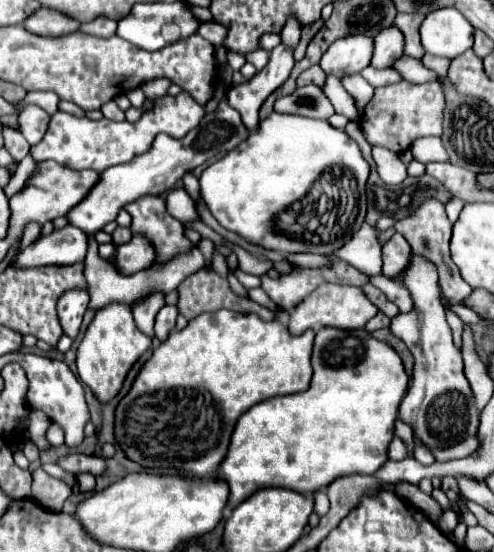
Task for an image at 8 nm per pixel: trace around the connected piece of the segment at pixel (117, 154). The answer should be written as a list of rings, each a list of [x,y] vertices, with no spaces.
[[[179,92],[177,96],[169,96],[169,94],[161,96],[159,100],[153,102],[153,106],[149,110],[143,112],[141,120],[135,124],[131,124],[127,120],[113,122],[107,118],[89,120],[85,116],[77,118],[67,112],[57,112],[55,116],[51,116],[45,138],[37,146],[31,146],[31,156],[37,164],[43,160],[55,160],[55,162],[75,168],[75,170],[91,168],[91,170],[103,172],[111,166],[129,162],[135,156],[147,152],[159,132],[165,132],[173,138],[183,138],[189,130],[193,130],[201,122],[203,116],[205,116],[203,106],[199,106],[187,92]]]

